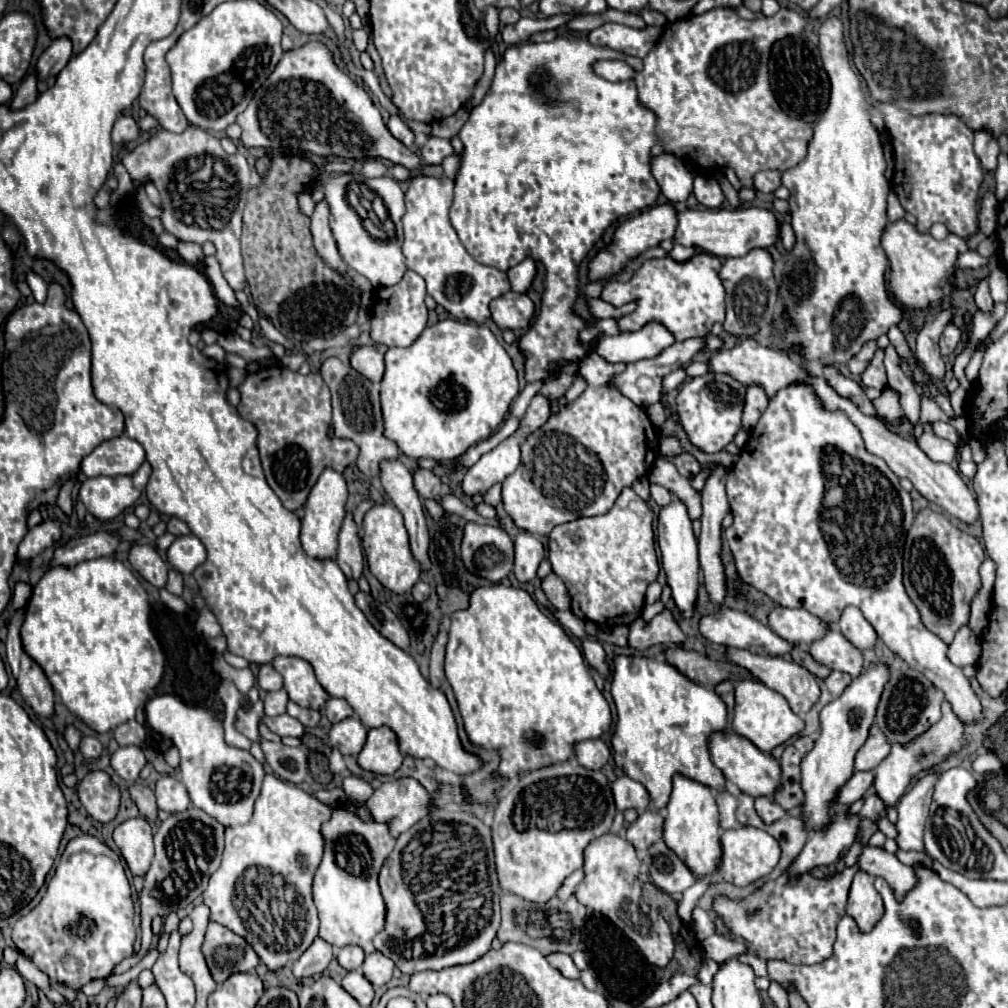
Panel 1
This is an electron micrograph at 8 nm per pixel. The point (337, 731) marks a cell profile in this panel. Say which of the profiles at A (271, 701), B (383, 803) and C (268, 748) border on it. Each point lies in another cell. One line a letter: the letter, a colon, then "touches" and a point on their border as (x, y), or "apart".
A: apart
B: apart
C: apart

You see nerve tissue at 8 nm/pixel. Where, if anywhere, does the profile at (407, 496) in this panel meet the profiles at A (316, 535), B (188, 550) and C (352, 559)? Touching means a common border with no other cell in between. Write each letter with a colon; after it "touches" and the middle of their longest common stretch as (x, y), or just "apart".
A: apart
B: apart
C: apart

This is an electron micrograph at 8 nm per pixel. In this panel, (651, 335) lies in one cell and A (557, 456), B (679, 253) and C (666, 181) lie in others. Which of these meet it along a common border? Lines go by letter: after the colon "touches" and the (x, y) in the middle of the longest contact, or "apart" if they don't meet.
A: touches (602, 357)
B: apart
C: apart

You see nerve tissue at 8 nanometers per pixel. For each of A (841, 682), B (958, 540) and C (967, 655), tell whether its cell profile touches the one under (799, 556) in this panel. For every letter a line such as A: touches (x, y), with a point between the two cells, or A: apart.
A: apart
B: touches (907, 592)
C: touches (951, 661)

